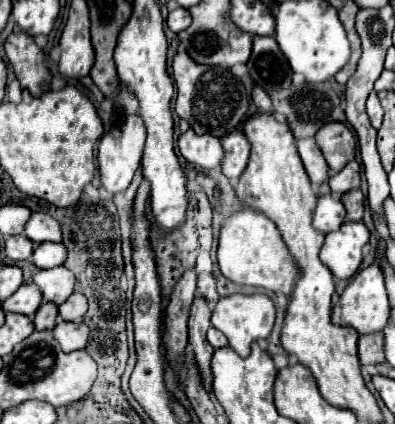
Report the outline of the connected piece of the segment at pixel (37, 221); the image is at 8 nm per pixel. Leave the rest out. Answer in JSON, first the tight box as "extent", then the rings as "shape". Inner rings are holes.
{"extent":[24,213,62,243],"shape":[[[32,213],[24,227],[24,235],[32,239],[34,243],[46,243],[46,241],[62,241],[62,233],[58,227],[58,221],[52,219],[48,213]]]}

